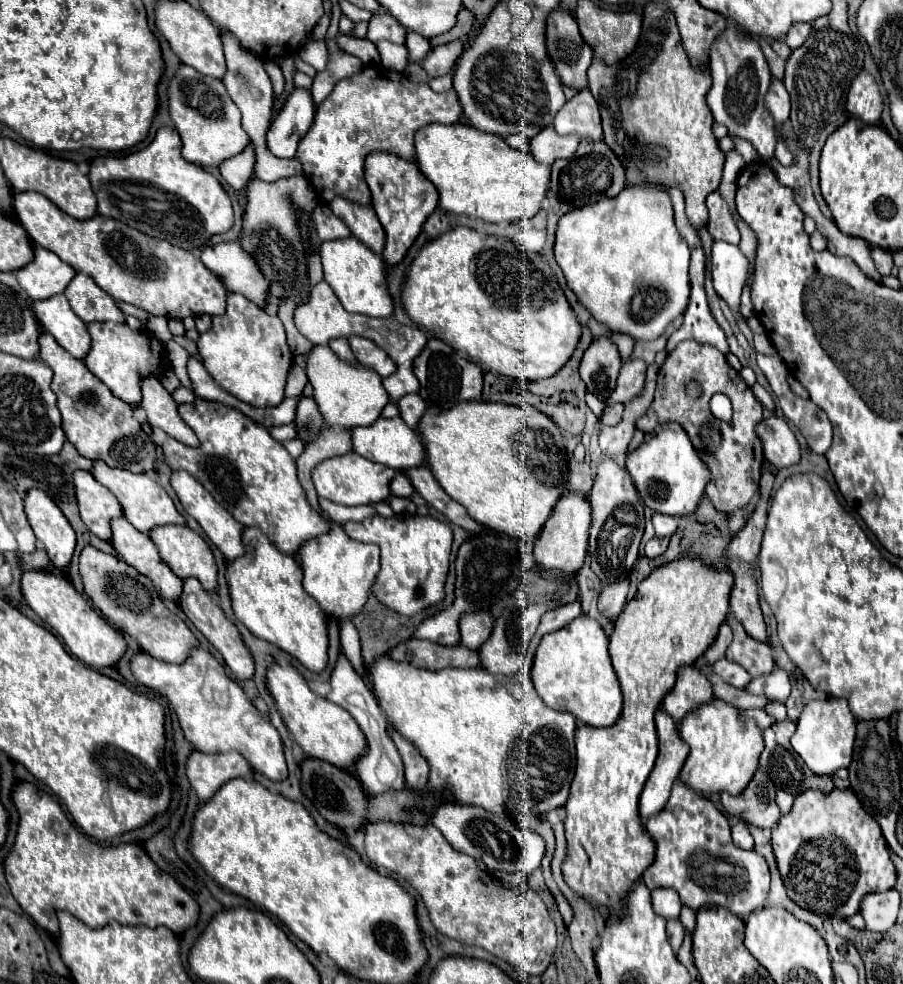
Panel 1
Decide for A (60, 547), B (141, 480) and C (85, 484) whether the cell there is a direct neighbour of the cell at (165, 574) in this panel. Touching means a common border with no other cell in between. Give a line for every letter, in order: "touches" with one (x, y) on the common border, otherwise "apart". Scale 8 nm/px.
A: apart
B: touches (132, 525)
C: touches (109, 525)

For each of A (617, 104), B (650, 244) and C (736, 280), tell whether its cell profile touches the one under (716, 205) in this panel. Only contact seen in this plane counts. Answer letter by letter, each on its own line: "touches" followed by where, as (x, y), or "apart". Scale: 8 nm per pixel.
A: touches (707, 208)
B: apart
C: touches (726, 242)

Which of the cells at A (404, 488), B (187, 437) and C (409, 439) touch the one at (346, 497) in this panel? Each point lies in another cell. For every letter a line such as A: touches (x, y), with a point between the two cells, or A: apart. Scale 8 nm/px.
A: touches (390, 483)
B: apart
C: touches (374, 461)

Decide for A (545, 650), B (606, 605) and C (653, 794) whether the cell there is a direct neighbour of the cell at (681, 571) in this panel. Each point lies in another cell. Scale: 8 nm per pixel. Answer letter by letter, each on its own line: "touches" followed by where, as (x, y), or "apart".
A: touches (619, 687)
B: touches (619, 614)
C: touches (652, 767)

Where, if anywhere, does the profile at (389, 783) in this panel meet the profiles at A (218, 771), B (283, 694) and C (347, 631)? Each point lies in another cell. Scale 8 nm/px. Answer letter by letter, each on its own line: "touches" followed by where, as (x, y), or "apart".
A: apart
B: touches (356, 724)
C: touches (352, 664)

